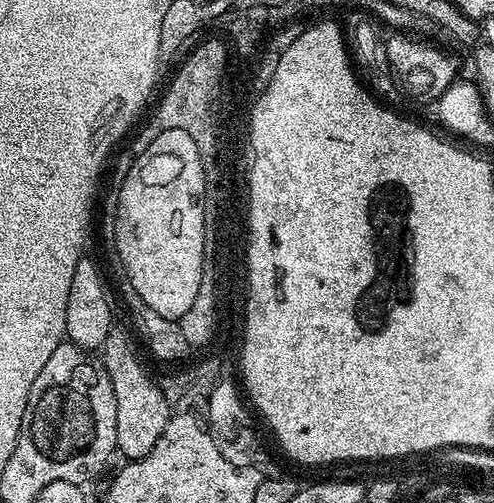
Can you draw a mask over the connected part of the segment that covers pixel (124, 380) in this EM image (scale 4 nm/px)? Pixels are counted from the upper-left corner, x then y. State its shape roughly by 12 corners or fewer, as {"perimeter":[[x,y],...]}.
{"perimeter":[[119,331],[100,350],[116,395],[117,452],[138,461],[172,416]]}

